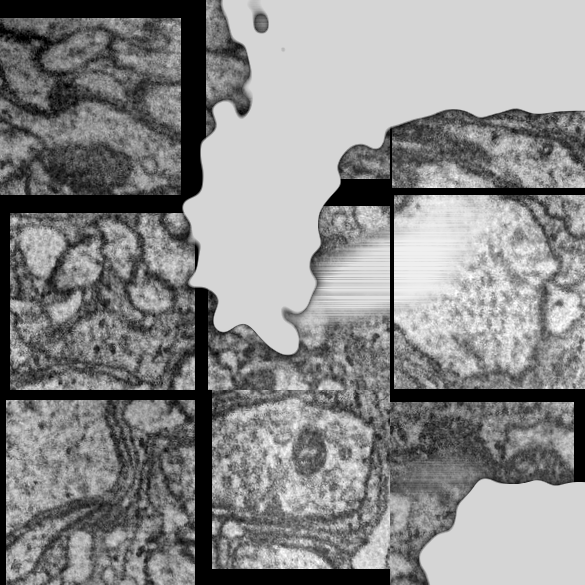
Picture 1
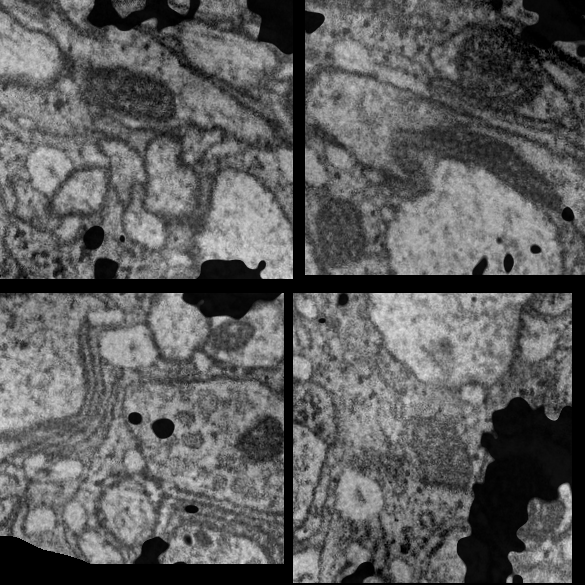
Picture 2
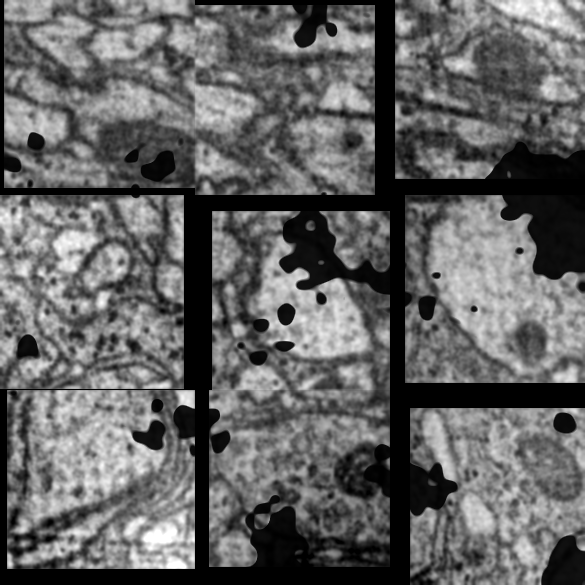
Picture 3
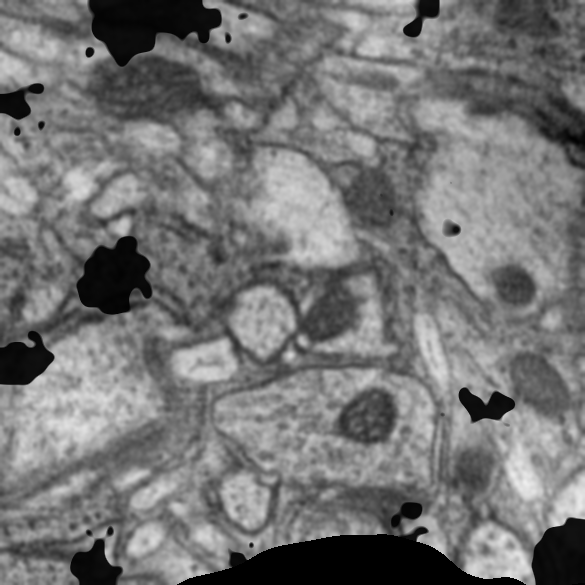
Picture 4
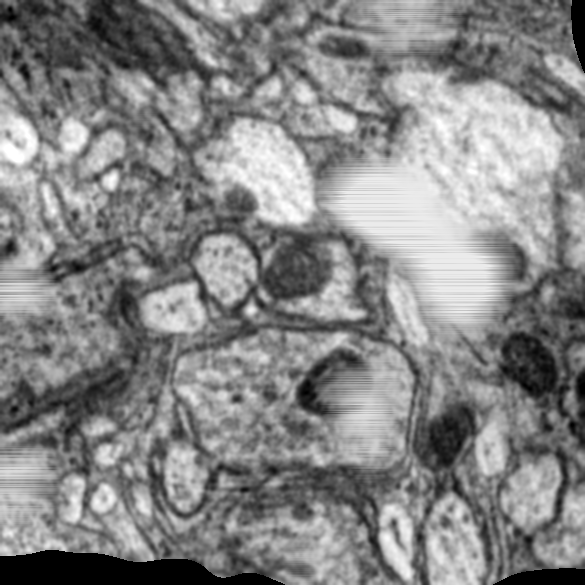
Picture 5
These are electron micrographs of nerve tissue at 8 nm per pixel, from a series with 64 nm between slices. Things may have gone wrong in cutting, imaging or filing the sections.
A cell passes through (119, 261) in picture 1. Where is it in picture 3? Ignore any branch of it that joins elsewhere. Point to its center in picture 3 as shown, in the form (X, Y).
(142, 220)

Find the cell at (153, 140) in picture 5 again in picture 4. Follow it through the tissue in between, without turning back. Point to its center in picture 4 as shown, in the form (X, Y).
(191, 195)

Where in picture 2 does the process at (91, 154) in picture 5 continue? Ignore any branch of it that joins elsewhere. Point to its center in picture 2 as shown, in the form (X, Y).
(85, 192)

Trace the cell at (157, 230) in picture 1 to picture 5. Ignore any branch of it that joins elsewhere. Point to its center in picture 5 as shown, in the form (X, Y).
(179, 103)

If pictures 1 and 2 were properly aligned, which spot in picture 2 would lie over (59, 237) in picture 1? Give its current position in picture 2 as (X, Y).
(70, 159)

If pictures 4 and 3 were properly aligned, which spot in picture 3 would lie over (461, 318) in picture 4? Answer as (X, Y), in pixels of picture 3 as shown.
(466, 376)

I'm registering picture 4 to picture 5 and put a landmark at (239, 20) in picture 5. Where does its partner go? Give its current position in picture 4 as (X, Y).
(241, 41)

